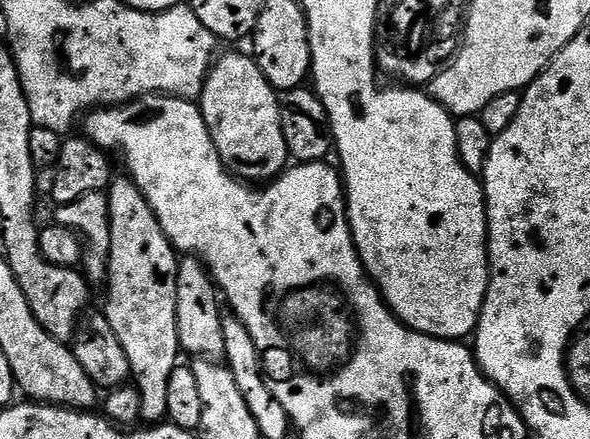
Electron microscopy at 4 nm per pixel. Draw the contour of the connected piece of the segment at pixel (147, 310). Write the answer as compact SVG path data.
M121 176L113 178L108 190L112 243L104 277L106 280L104 312L108 323L112 323L112 331L116 331L116 339L120 339L120 344L128 354L130 375L142 396L143 422L162 423L167 420L168 381L172 379L172 371L180 363L180 346L176 331L176 275L180 254L164 235L152 207L146 201L146 196L134 186L129 176Z

